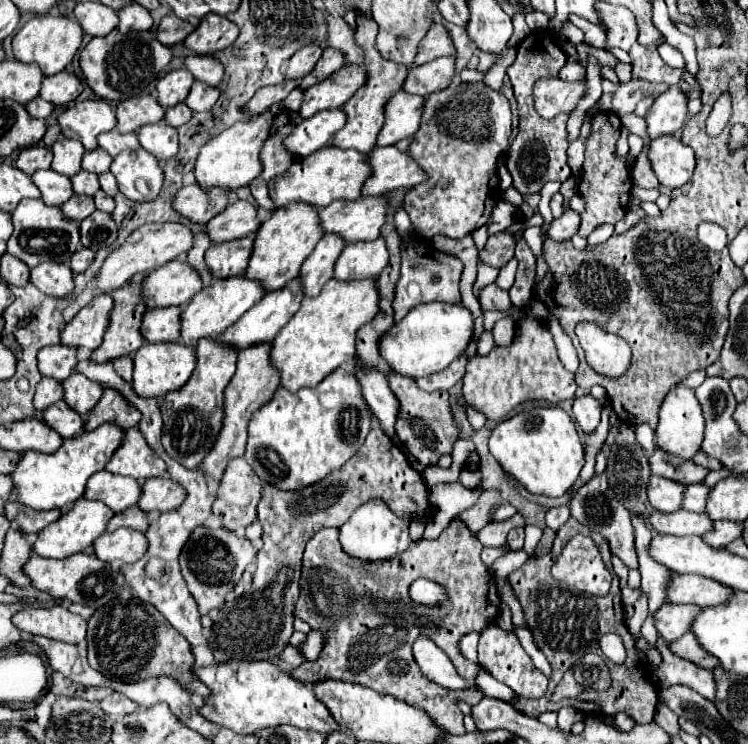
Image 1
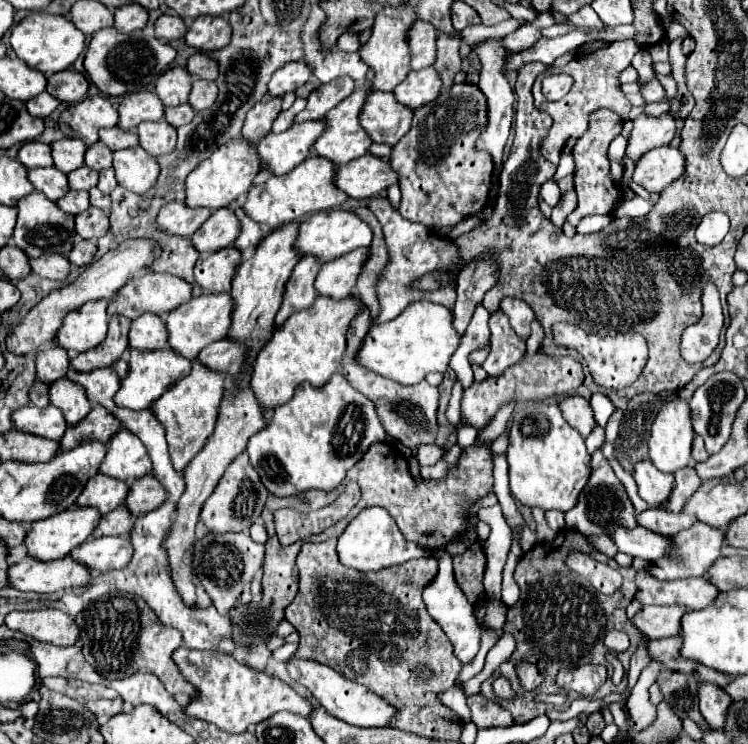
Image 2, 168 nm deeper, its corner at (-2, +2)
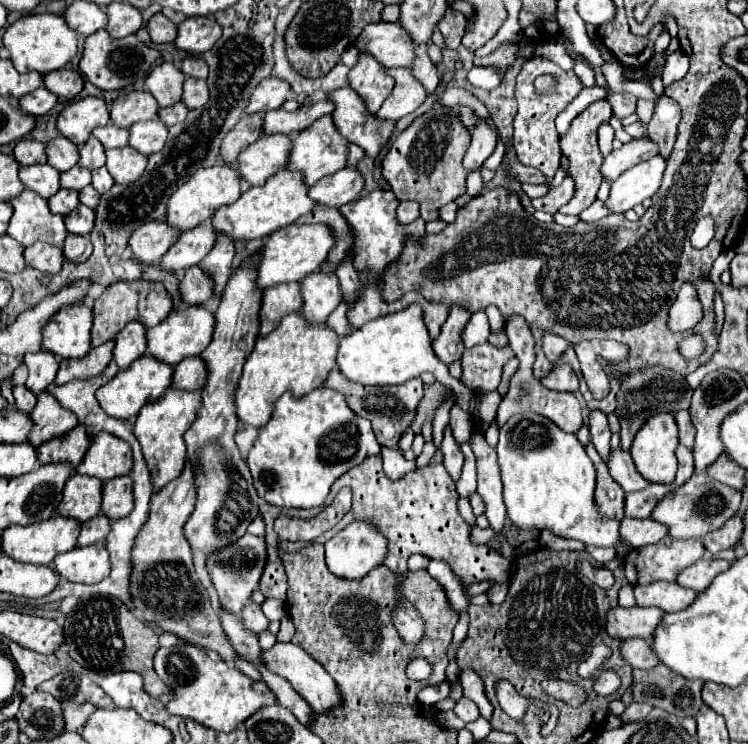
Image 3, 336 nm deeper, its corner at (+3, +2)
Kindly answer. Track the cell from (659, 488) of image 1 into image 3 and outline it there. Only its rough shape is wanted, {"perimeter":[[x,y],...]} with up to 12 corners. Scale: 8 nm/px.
{"perimeter":[[615,449],[607,461],[625,493],[649,487],[629,453]]}

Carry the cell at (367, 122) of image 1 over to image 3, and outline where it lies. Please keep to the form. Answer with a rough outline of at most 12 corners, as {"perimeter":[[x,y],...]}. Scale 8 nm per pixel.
{"perimeter":[[333,115],[293,135],[289,169],[307,185],[347,165]]}

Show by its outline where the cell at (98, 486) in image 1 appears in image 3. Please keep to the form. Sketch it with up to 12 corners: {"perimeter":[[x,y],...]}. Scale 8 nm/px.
{"perimeter":[[79,473],[57,513],[81,523],[101,513],[101,479]]}

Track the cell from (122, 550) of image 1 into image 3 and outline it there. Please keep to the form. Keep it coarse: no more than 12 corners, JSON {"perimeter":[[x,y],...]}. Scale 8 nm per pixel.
{"perimeter":[[105,543],[75,547],[53,559],[73,583],[99,583],[111,571]]}

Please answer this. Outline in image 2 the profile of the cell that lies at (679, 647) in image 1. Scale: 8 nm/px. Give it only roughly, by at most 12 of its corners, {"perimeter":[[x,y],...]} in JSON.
{"perimeter":[[682,637],[648,641],[648,655],[670,671],[698,663],[680,657]]}

